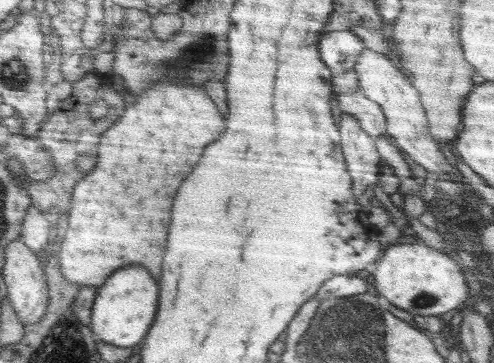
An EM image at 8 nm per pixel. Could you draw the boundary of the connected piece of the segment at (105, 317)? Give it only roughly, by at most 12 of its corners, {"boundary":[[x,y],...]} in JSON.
{"boundary":[[117,269],[98,292],[97,343],[131,347],[154,322],[150,271]]}

